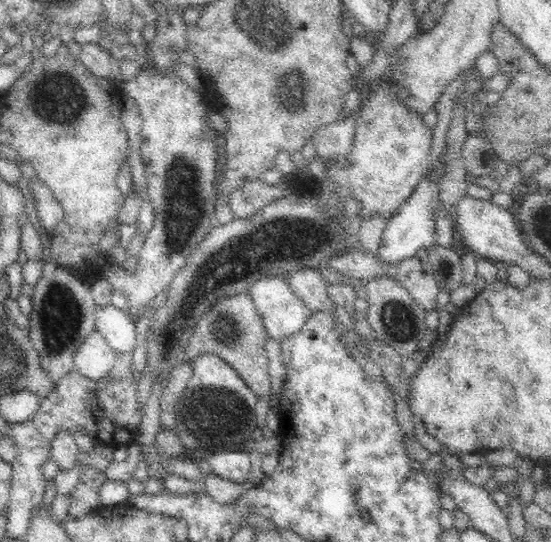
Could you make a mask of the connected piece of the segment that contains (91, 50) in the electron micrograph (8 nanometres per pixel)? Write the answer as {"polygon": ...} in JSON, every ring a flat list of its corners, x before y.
{"polygon":[[98,43,82,44,79,48,80,61,92,75,110,81,121,81,119,69,121,61,112,59,108,51,102,50]]}

